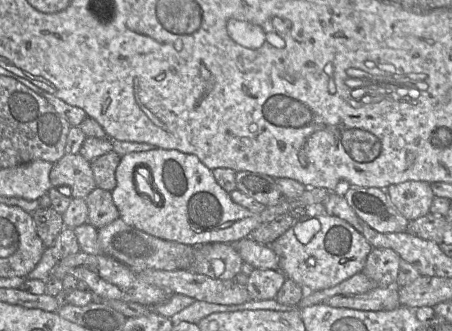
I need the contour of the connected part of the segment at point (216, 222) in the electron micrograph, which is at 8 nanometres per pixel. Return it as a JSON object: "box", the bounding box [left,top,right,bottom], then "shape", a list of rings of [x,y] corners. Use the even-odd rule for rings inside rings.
{"box":[111,148,330,246],"shape":[[[162,148],[122,156],[115,175],[116,186],[111,194],[119,218],[154,237],[190,246],[234,243],[248,237],[262,223],[289,214],[296,207],[322,204],[330,193],[325,188],[307,188],[297,197],[282,197],[274,205],[266,206],[262,212],[254,213],[236,204],[216,182],[212,170],[197,156]],[[138,171],[143,172],[147,180],[143,194],[136,188],[135,176]]]}

